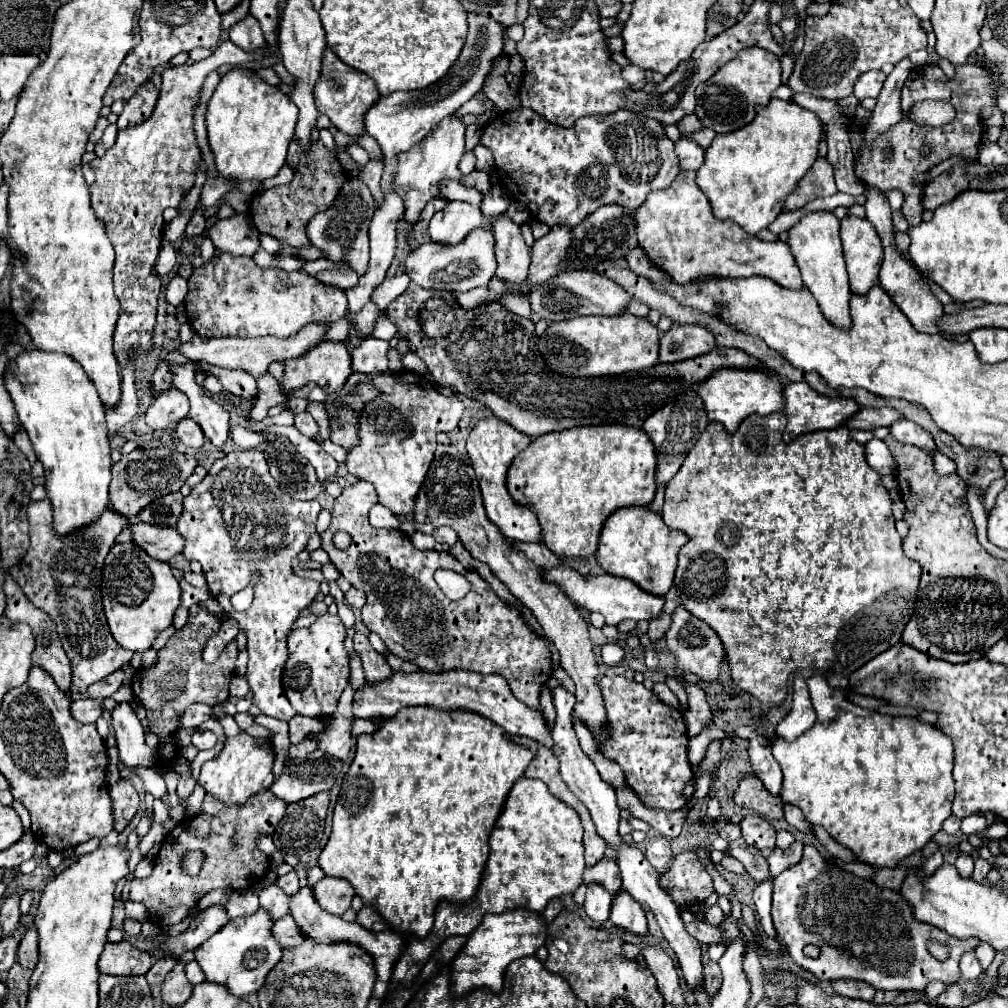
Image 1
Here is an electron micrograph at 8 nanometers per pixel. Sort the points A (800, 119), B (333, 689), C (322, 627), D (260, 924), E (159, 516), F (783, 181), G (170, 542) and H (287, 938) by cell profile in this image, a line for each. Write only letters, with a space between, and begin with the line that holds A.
A F
B C
D
E
G
H

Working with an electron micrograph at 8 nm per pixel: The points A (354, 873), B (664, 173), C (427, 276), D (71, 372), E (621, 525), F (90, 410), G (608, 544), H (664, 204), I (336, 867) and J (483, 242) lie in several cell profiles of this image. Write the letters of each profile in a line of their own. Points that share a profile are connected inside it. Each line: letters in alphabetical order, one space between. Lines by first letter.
A I
B
C J
D F
E G
H

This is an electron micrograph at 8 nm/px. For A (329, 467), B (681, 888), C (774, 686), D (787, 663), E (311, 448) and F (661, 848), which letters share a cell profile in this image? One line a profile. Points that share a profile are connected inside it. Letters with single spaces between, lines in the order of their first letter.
A E
B
C D
F

